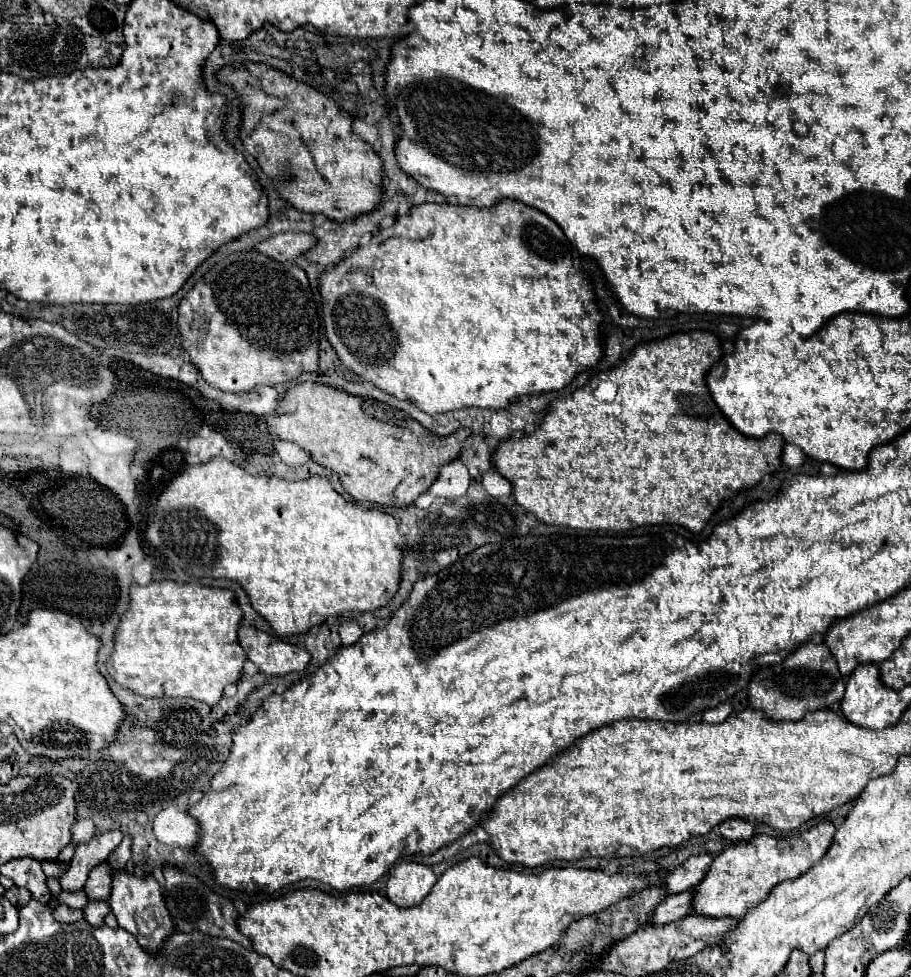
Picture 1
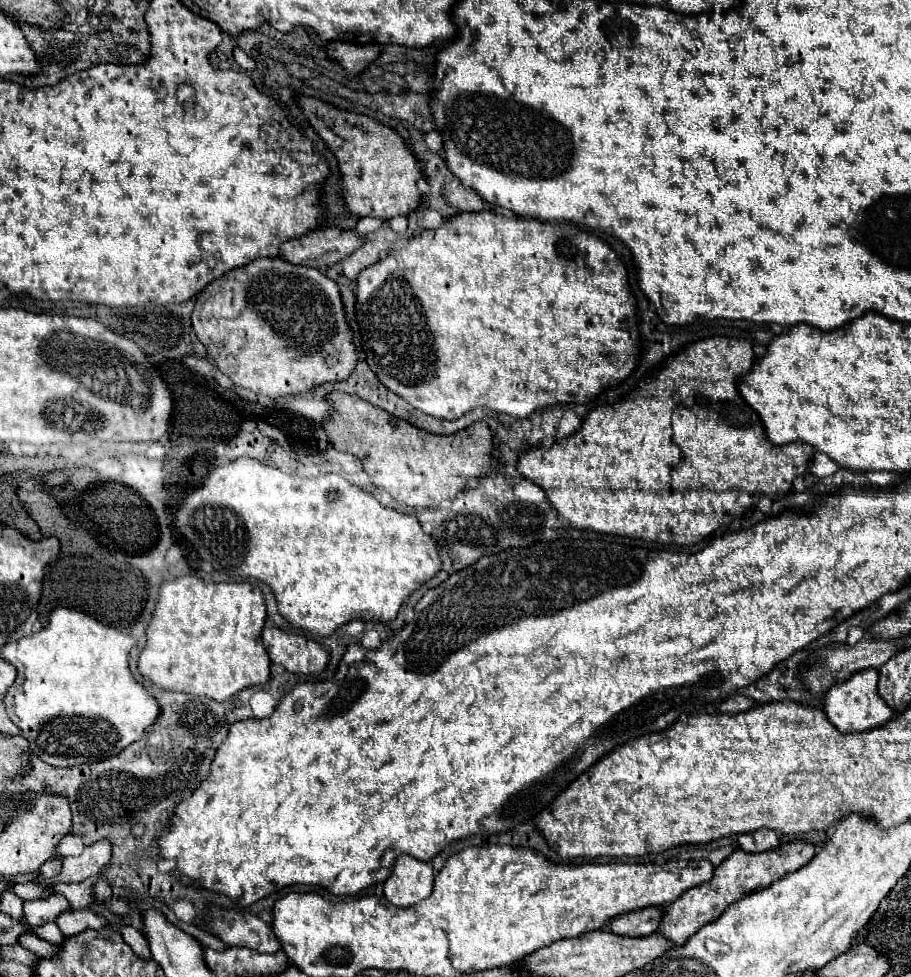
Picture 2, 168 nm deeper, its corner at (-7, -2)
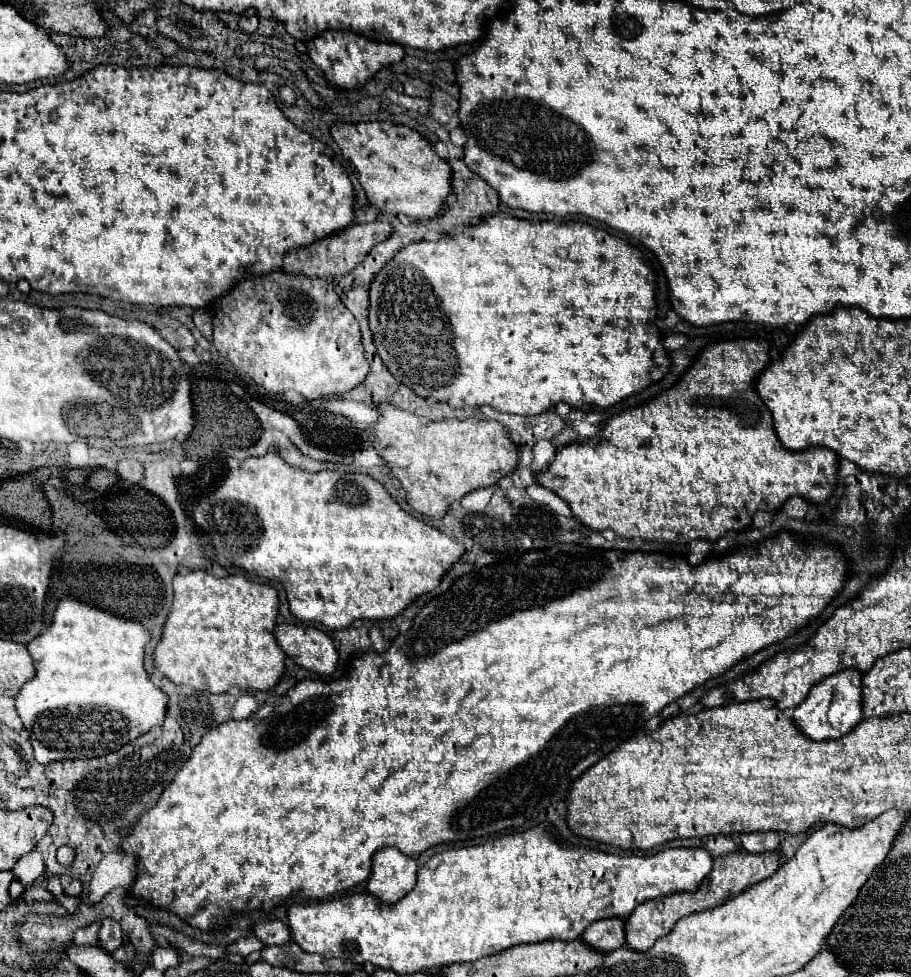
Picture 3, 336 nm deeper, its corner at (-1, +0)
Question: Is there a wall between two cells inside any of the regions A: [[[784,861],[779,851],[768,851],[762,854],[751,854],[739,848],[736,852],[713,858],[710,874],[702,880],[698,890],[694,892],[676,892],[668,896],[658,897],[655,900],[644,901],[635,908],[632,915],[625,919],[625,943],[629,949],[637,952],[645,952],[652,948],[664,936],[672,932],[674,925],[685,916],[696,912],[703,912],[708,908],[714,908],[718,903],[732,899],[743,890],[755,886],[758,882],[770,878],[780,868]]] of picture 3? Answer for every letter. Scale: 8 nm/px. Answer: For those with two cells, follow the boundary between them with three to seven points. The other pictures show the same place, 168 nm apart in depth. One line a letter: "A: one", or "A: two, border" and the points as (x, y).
A: one

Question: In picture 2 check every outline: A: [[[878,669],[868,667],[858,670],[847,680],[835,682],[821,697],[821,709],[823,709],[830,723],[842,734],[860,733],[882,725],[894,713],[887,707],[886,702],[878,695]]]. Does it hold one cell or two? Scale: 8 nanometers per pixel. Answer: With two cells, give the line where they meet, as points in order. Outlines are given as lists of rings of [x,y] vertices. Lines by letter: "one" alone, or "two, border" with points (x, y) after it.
A: one

